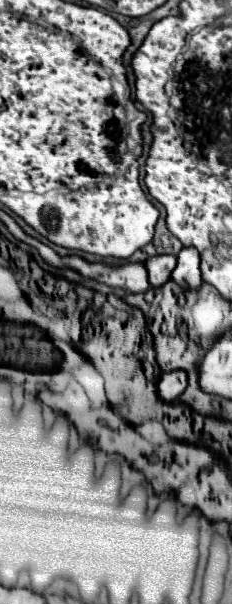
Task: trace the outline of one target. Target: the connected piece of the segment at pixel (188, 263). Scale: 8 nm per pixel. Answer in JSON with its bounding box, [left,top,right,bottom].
[171,248,203,290]

